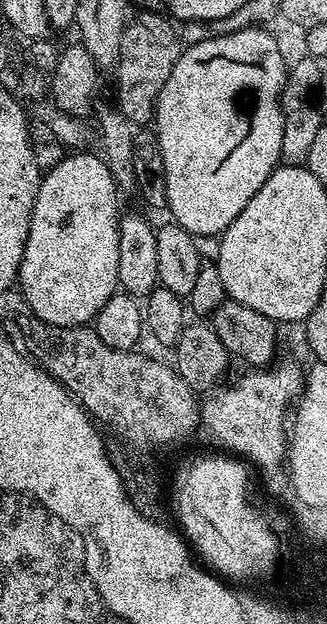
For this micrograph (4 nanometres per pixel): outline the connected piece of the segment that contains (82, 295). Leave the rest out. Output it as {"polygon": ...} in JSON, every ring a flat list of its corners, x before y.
{"polygon":[[91,150,72,151,64,155,57,166,42,173,29,222,25,254,19,267,17,288,23,293,23,301,31,307,31,313,44,324,58,328,90,325,101,306,105,306,119,288,119,195,121,192,115,183,115,175,109,170,106,160,102,155,95,153,94,156]]}

